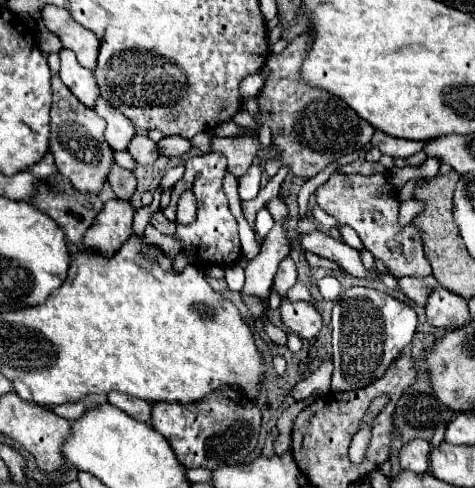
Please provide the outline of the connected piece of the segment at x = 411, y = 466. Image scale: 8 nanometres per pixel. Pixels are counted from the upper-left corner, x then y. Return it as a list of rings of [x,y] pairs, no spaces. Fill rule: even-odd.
[[[426,440],[408,442],[400,450],[400,464],[404,470],[428,472],[430,470],[430,442]]]

